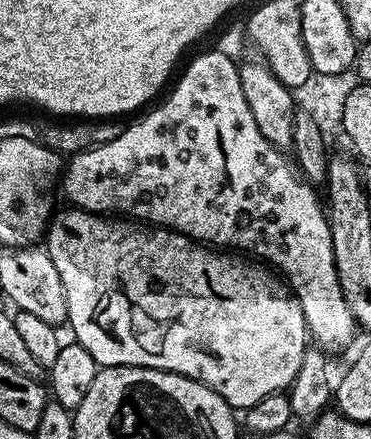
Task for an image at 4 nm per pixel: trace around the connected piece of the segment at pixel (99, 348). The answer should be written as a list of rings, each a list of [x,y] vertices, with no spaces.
[[[69,210],[62,211],[59,215],[57,212],[51,218],[44,232],[44,246],[52,257],[52,265],[56,265],[56,270],[60,272],[60,281],[64,281],[64,297],[68,297],[68,327],[74,330],[73,338],[78,344],[88,349],[88,353],[92,353],[99,368],[151,367],[157,371],[171,371],[204,384],[220,397],[224,397],[227,405],[235,409],[251,407],[256,405],[256,401],[277,391],[285,392],[290,387],[304,360],[308,346],[308,330],[302,306],[294,298],[289,286],[277,274],[241,254],[227,253],[225,250],[203,245],[196,239],[189,239],[188,236],[180,234],[179,231],[171,231],[169,227],[147,225],[145,222],[131,221],[126,217],[107,217],[93,211]]]

